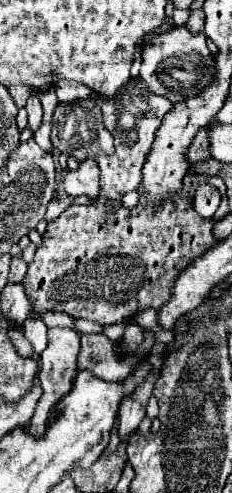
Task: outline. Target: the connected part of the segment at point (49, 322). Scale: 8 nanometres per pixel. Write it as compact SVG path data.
M46 312L46 314L42 314L42 322L48 328L50 326L68 326L68 328L74 328L72 318L68 314L62 314L62 312Z

